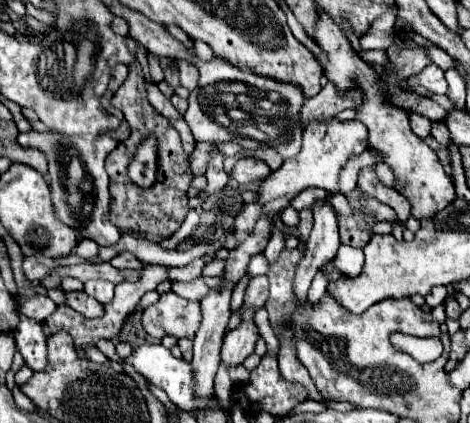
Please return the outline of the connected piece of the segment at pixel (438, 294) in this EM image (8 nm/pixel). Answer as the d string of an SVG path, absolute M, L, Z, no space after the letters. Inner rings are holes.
M436 287L436 289L432 289L424 299L426 299L426 305L428 305L430 309L434 309L436 305L440 305L440 303L446 299L446 295L448 295L448 289L446 289L446 287Z

